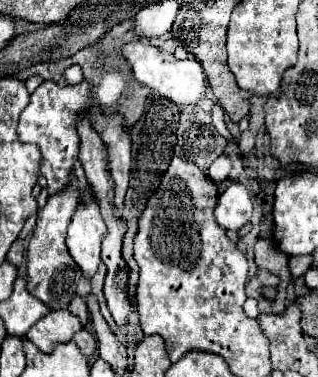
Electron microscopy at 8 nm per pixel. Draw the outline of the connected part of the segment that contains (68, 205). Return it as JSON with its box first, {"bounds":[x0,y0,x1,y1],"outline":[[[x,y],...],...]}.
{"bounds":[26,178,82,310],"outline":[[[72,178],[70,186],[62,190],[60,194],[48,196],[48,202],[42,210],[38,210],[36,228],[32,232],[28,250],[26,250],[26,264],[28,264],[28,290],[40,298],[44,304],[48,304],[52,310],[68,308],[72,296],[76,294],[76,284],[82,278],[80,268],[76,266],[74,258],[70,256],[66,248],[66,228],[70,224],[70,218],[76,210],[80,192],[76,186],[76,178]]]}

